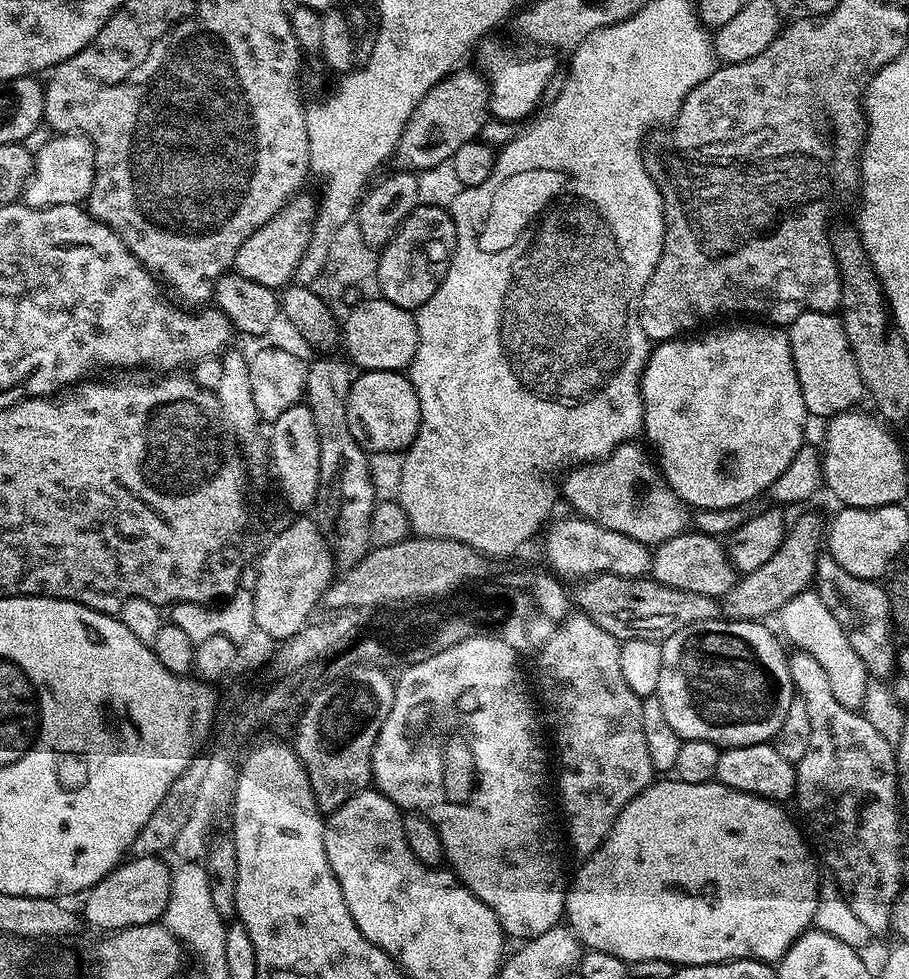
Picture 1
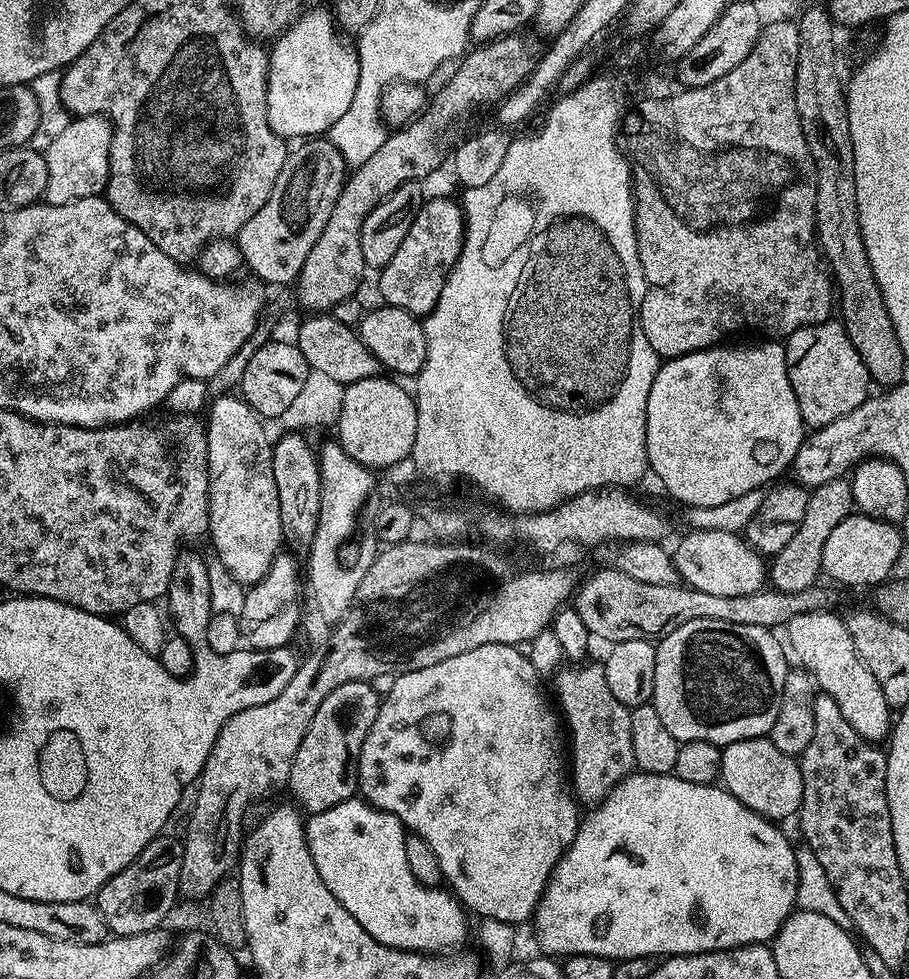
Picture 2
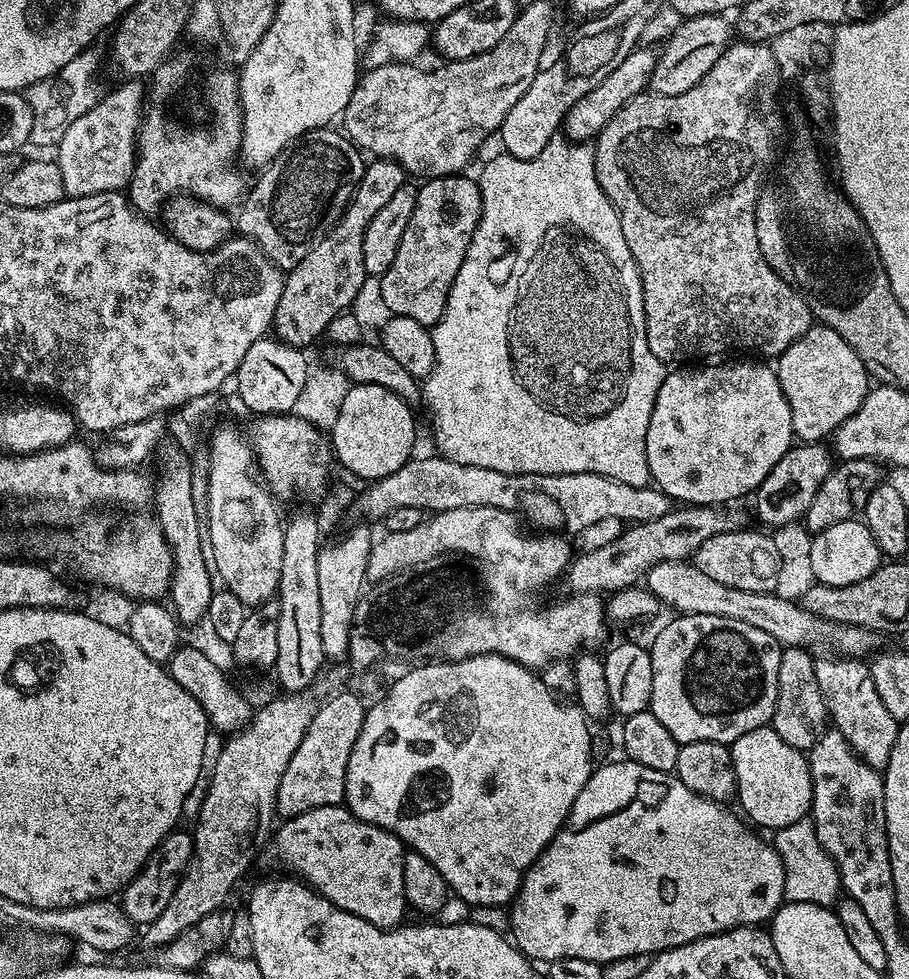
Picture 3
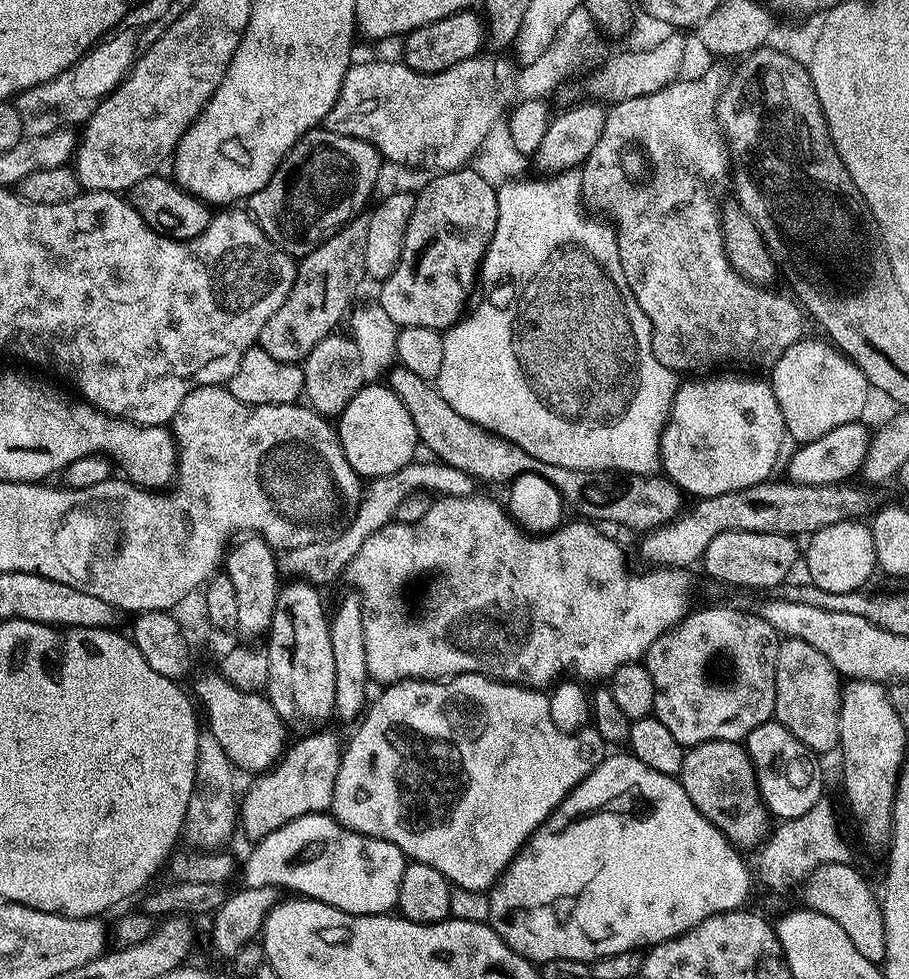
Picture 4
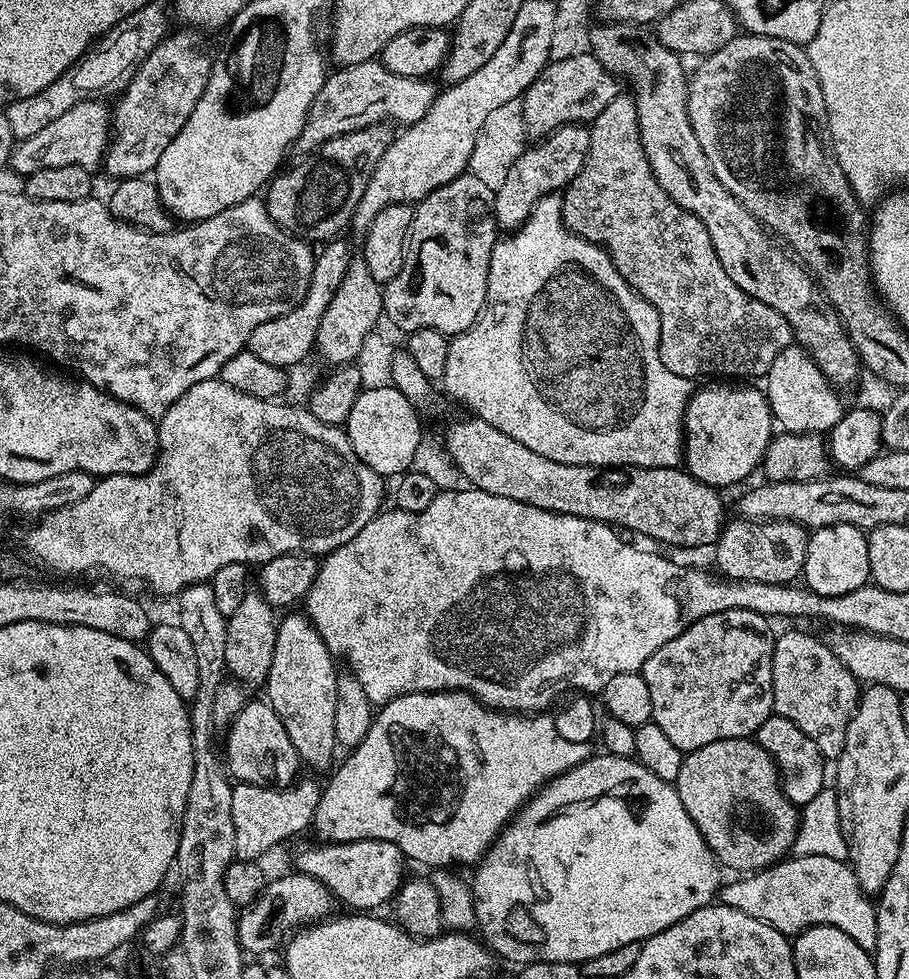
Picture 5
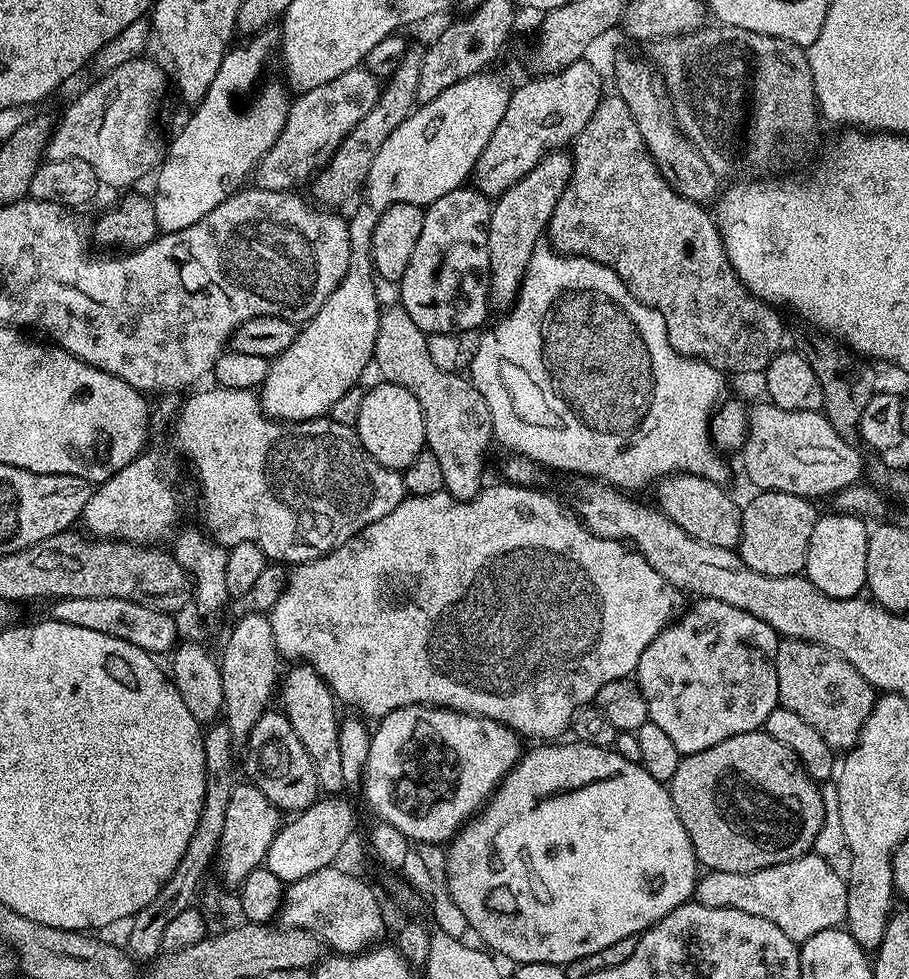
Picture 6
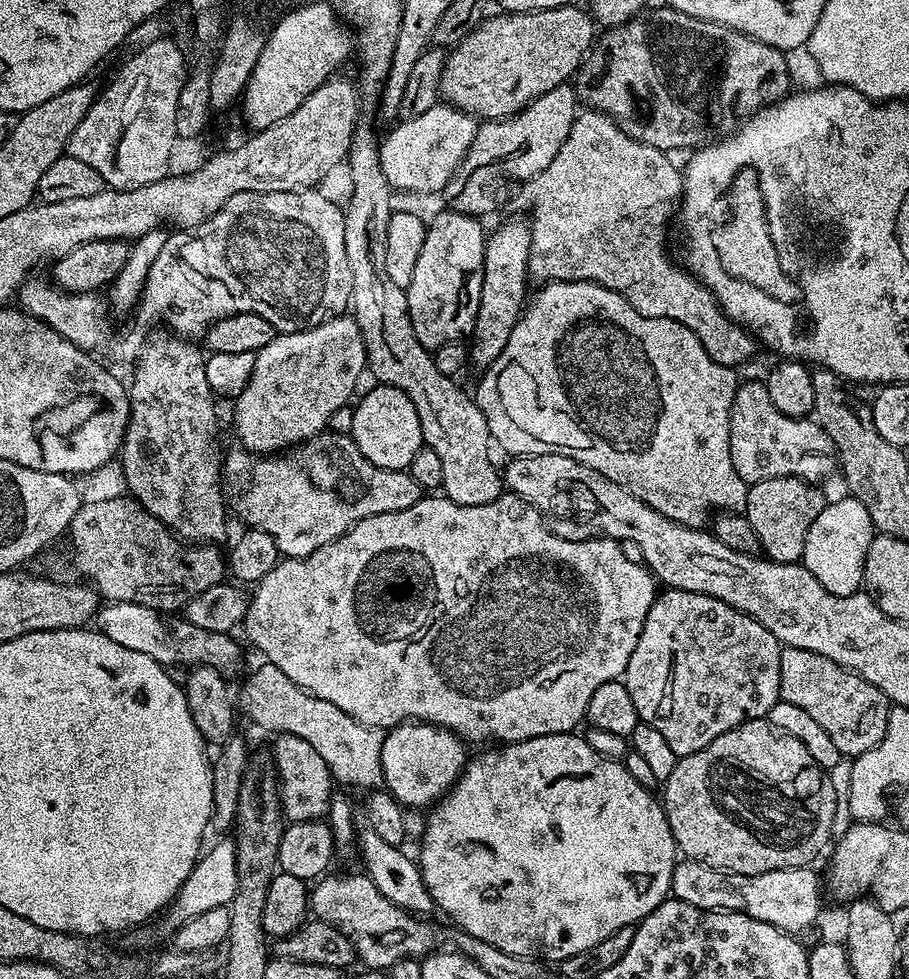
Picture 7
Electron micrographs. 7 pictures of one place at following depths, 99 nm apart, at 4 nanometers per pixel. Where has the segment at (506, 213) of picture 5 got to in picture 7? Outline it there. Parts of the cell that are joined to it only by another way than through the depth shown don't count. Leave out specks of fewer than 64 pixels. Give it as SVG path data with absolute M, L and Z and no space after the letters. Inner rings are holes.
M527 219L508 220L496 229L491 229L484 245L484 277L482 278L482 294L478 298L478 318L472 327L470 337L470 360L480 370L486 370L506 350L506 342L510 342L510 334L514 334L514 326L519 322L529 299L528 259L530 258L530 242L532 241L532 225Z

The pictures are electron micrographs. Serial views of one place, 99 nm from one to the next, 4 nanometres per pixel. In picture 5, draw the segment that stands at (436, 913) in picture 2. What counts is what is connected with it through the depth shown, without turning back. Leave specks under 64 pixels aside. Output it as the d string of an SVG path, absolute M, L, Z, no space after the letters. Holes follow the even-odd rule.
M359 840L358 842L346 842L339 845L340 856L300 856L294 864L295 871L310 874L310 878L318 878L324 883L333 897L344 904L349 904L352 910L376 910L379 904L384 904L395 897L402 881L405 879L404 864L406 858L398 850L396 844L385 840Z

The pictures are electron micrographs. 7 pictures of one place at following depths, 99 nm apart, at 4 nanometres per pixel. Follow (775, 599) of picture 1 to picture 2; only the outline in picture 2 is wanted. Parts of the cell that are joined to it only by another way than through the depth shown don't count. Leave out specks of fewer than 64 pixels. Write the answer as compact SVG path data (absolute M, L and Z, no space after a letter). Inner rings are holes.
M847 479L831 480L822 486L811 489L806 502L806 514L794 526L794 538L782 546L777 556L771 557L769 581L780 591L795 593L808 589L817 583L822 572L822 546L826 546L826 538L848 516L853 515L856 503L852 493L852 485Z

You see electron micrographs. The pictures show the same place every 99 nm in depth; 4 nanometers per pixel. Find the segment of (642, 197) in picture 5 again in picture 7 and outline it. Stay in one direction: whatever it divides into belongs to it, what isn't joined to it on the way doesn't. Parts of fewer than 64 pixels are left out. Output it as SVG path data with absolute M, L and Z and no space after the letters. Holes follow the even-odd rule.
M595 110L581 111L573 125L570 126L570 132L566 136L566 140L562 142L561 149L554 155L554 160L541 173L532 178L532 196L536 196L536 205L530 211L532 241L530 242L528 274L533 281L540 280L539 282L593 280L595 284L601 284L618 294L622 294L622 298L626 298L626 302L630 302L630 306L634 306L634 310L638 310L638 314L649 316L650 318L666 318L686 326L702 342L702 346L708 351L710 358L714 358L714 362L736 370L739 369L739 364L746 363L755 354L756 348L758 349L756 337L743 324L736 324L724 313L722 306L716 301L714 293L701 280L697 280L687 267L681 266L679 268L668 257L668 223L674 220L677 215L678 205L681 203L684 193L684 178L681 169L672 165L672 158L669 153L662 151L660 148L655 148L646 142L638 142L634 138L630 138L630 134L622 131L620 125L612 121L605 112Z

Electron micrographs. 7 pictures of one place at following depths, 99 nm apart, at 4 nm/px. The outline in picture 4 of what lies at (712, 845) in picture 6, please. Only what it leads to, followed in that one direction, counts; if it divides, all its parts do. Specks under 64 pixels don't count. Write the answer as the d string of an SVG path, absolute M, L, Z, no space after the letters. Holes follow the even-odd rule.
M711 740L691 745L682 758L679 774L686 798L698 806L698 810L729 842L741 850L755 849L765 842L770 832L768 809L760 803L752 765L748 762L748 750L735 740Z

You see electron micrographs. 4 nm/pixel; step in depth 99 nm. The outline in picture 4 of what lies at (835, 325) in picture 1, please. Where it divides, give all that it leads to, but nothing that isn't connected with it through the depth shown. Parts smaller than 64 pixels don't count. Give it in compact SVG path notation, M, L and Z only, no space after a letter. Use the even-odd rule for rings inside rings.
M805 338L794 342L794 346L790 346L790 350L786 350L786 354L782 354L782 358L778 358L778 362L770 370L770 383L774 398L778 398L778 410L782 410L784 431L791 439L792 436L796 439L797 445L814 442L822 438L822 434L830 434L830 430L843 424L857 423L868 404L870 385L862 370L858 370L853 360L839 352L835 344L824 338L819 339Z

